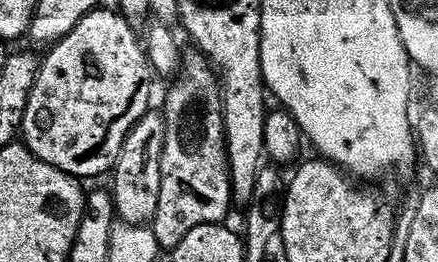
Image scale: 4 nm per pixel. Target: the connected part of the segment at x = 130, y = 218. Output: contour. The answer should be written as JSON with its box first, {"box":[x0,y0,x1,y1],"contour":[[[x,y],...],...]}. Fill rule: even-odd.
{"box":[111,111,165,225],"contour":[[[146,111],[131,127],[131,131],[123,139],[123,147],[119,147],[119,155],[111,170],[113,185],[113,207],[116,216],[129,225],[143,225],[152,222],[155,211],[159,207],[159,159],[163,155],[163,135],[165,134],[165,119],[160,112]]]}

